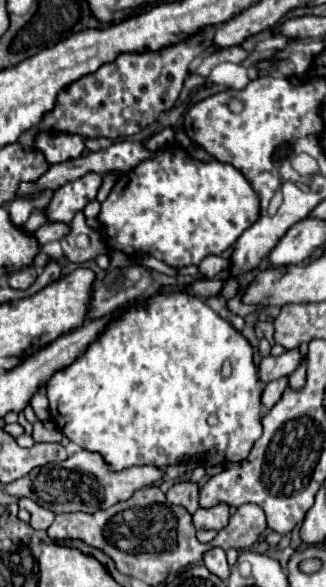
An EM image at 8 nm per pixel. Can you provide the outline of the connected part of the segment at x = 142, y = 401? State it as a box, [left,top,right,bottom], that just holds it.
[47,292,265,470]

